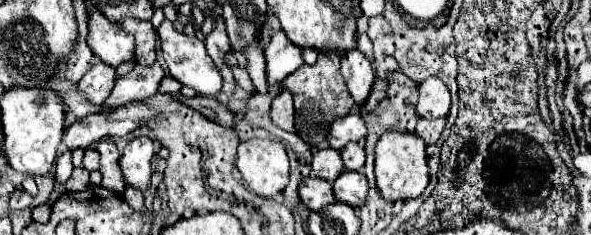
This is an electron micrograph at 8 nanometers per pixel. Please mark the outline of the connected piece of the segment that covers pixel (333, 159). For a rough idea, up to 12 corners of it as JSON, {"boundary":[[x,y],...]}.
{"boundary":[[335,149],[319,151],[311,175],[333,183],[343,173]]}

